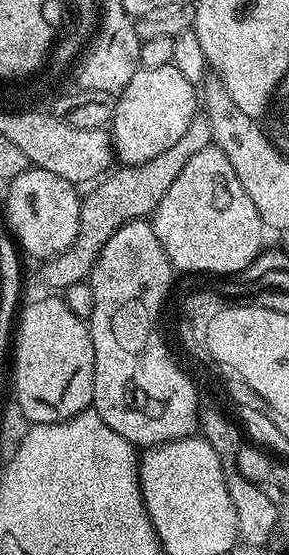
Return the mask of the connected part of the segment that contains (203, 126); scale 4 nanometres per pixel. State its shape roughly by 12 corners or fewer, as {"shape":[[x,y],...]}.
{"shape":[[196,115],[152,162],[119,167],[82,201],[76,238],[41,265],[47,289],[86,280],[120,226],[160,198],[211,147]]}

